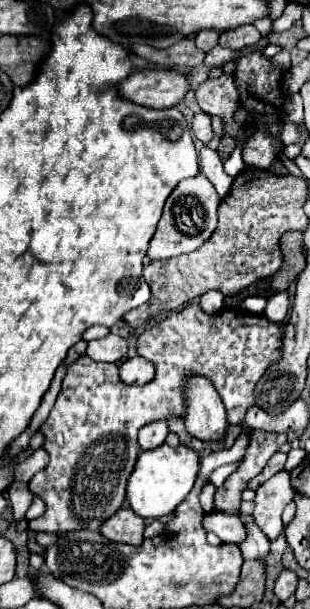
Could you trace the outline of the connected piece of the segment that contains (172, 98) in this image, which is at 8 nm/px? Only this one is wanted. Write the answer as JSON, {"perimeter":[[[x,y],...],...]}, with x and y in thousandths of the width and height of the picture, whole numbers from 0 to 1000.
{"perimeter":[[[442,117],[377,143],[384,159],[481,179],[565,176],[610,149],[603,130],[565,117]]]}

